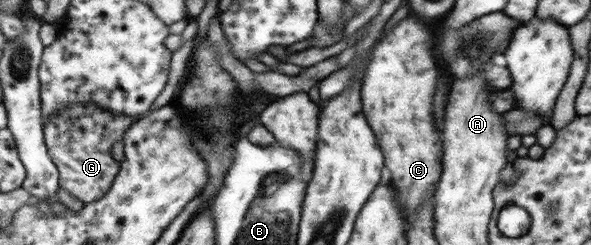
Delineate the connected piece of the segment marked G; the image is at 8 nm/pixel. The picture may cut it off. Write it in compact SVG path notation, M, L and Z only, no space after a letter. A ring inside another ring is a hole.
M73 103L55 117L42 117L44 140L49 157L57 166L60 187L85 203L103 198L120 166L111 155L111 148L115 142L123 141L127 128L141 115L115 115L91 103Z

